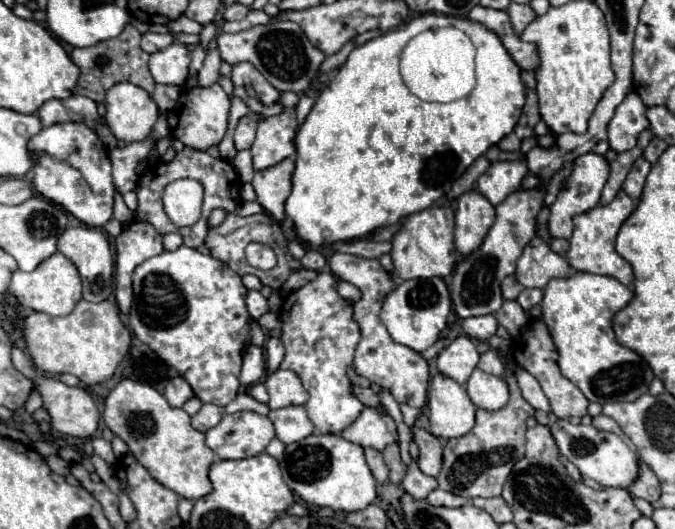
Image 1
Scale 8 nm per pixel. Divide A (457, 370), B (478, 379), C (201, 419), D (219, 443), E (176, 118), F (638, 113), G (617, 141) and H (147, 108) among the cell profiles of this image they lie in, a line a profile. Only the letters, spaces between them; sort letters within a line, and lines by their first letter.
A
B
C
D
E
F G
H

